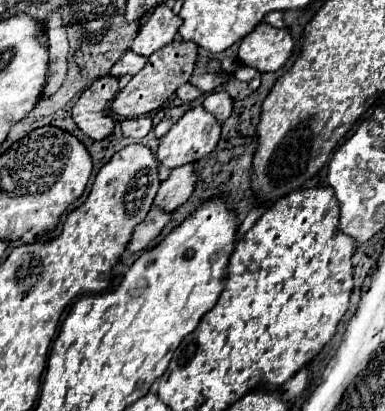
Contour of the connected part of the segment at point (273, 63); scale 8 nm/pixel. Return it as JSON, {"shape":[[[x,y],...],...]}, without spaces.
{"shape":[[[261,22],[249,36],[241,40],[239,58],[243,64],[259,72],[275,72],[293,54],[293,38],[287,30]]]}

